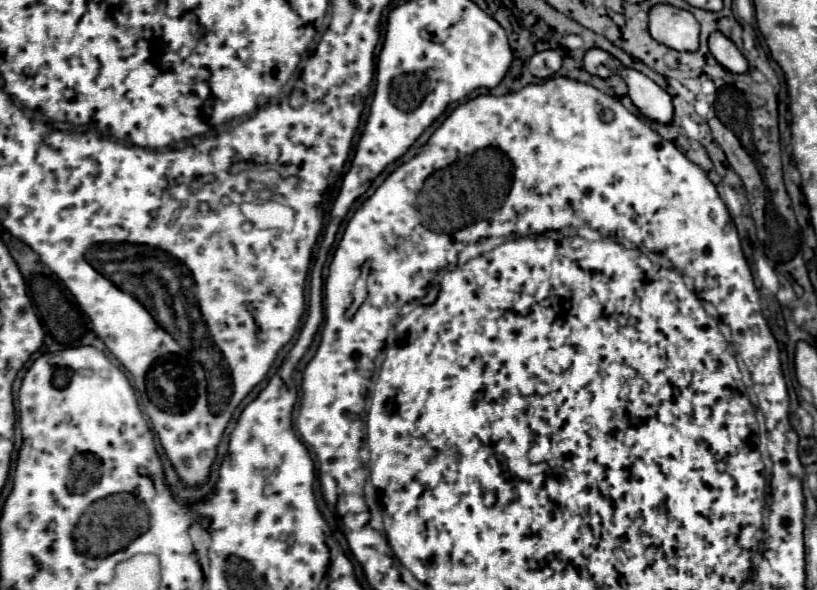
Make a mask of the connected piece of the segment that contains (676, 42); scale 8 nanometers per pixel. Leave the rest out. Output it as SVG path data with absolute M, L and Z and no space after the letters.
M656 4L648 14L648 26L652 38L668 48L680 52L698 50L700 26L688 10L680 10L668 4Z

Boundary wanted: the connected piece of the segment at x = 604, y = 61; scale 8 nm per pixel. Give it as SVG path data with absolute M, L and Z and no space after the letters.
M594 48L585 54L583 64L586 71L593 76L606 79L611 76L610 61L611 55L608 52Z

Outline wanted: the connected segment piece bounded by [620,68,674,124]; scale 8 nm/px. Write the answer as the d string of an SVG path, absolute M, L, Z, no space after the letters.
M624 68L620 74L628 84L628 96L632 104L640 110L642 116L660 124L672 124L672 96L662 86L634 68Z

